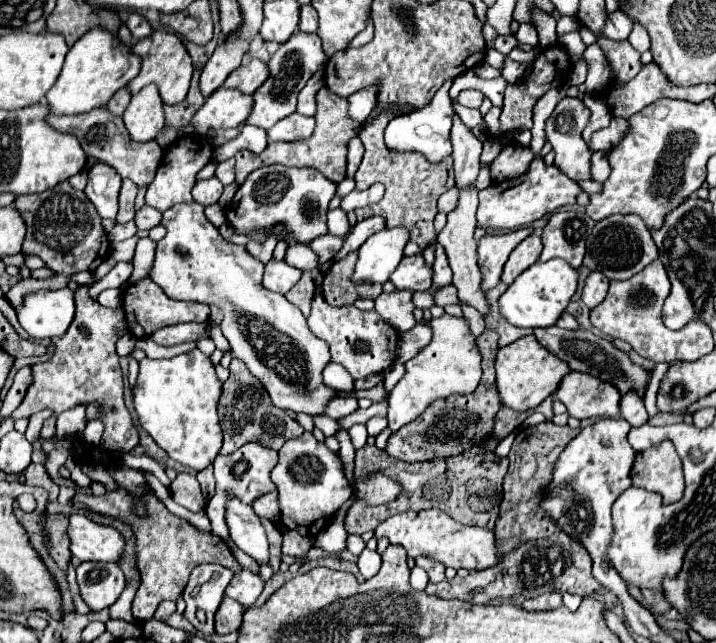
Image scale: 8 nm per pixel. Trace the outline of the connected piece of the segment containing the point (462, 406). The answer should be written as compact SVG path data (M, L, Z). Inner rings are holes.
M484 330L476 338L476 346L478 352L482 354L482 370L484 370L480 386L468 396L450 396L446 400L436 400L430 408L426 408L422 416L402 426L398 432L394 432L386 444L386 452L390 456L404 462L434 460L442 456L454 456L466 450L472 442L486 438L486 434L492 428L494 416L498 412L498 392L494 382L494 358L498 352L498 334L492 330Z

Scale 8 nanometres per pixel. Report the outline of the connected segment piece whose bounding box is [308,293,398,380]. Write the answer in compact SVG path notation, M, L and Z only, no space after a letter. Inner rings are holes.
M316 293L312 299L308 328L312 334L322 338L330 348L332 362L342 364L354 380L366 378L370 374L380 374L392 366L396 358L396 340L398 332L384 322L374 310L362 312L354 306L330 306L321 294Z

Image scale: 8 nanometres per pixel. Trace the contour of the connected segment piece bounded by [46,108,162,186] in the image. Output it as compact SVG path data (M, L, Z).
M106 108L90 110L90 112L78 114L78 116L54 116L54 114L48 114L46 122L54 130L58 130L58 132L76 136L78 142L80 142L80 146L84 148L84 152L88 156L94 156L100 162L110 164L122 178L130 178L136 186L150 184L152 178L154 178L154 174L156 174L156 170L158 170L158 166L160 166L162 148L154 140L150 140L146 144L132 142L128 138L128 132L124 128L122 118L120 116L112 116Z

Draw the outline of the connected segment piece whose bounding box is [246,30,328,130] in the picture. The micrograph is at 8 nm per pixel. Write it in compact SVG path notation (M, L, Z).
M296 30L292 34L292 38L284 44L280 44L278 52L270 58L268 62L268 70L270 70L270 78L266 78L266 82L252 94L254 98L254 106L252 112L246 120L246 124L254 124L260 126L264 130L268 130L270 126L274 126L278 120L286 118L288 114L292 114L296 110L296 96L300 92L300 88L308 82L308 78L324 68L326 64L326 54L320 46L320 38L318 34L302 34L300 30Z

